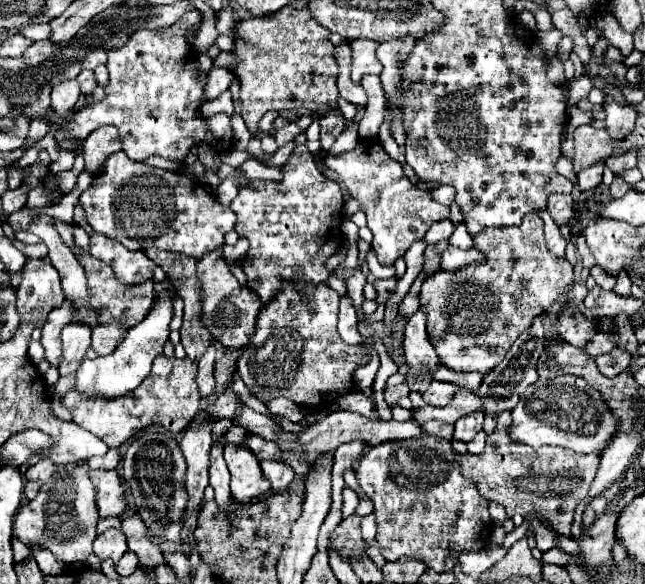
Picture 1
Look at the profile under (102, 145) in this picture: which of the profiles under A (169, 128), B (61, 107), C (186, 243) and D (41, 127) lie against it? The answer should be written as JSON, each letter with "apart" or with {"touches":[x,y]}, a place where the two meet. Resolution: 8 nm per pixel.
{"A":{"touches":[105,125]},"B":"apart","C":{"touches":[106,160]},"D":"apart"}

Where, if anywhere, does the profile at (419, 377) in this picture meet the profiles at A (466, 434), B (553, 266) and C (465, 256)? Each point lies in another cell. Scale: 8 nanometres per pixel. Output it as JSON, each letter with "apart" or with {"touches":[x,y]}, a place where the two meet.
{"A":"apart","B":{"touches":[429,337]},"C":"apart"}

